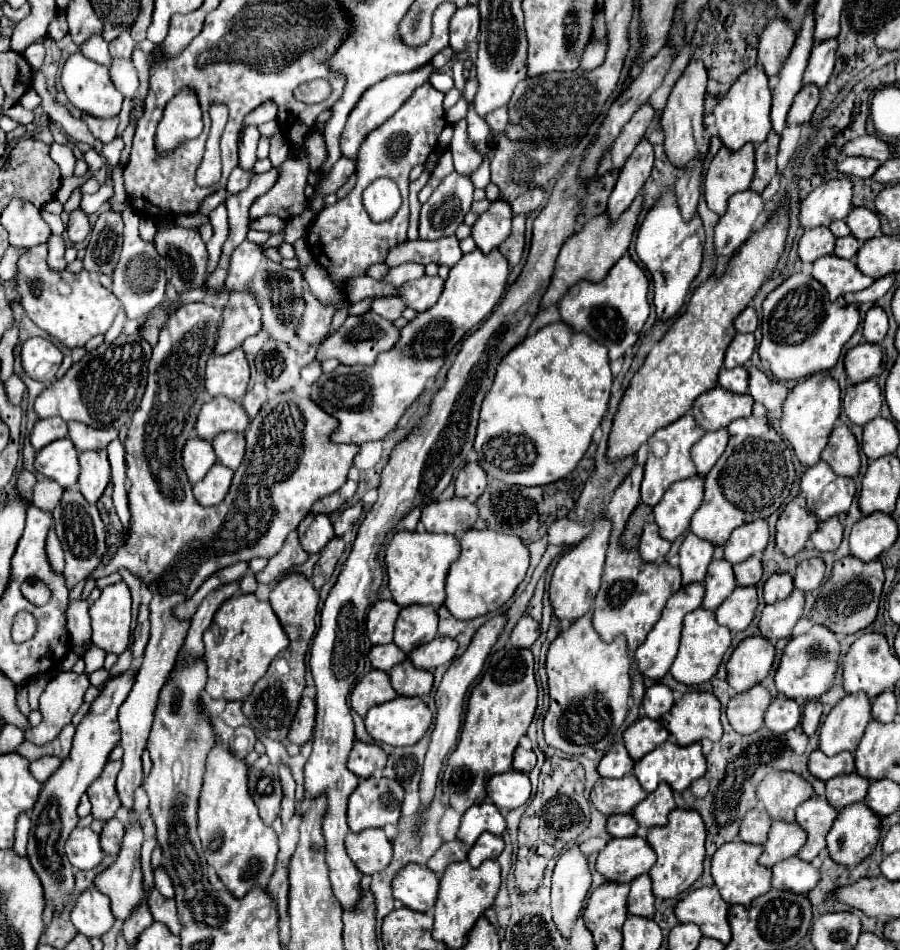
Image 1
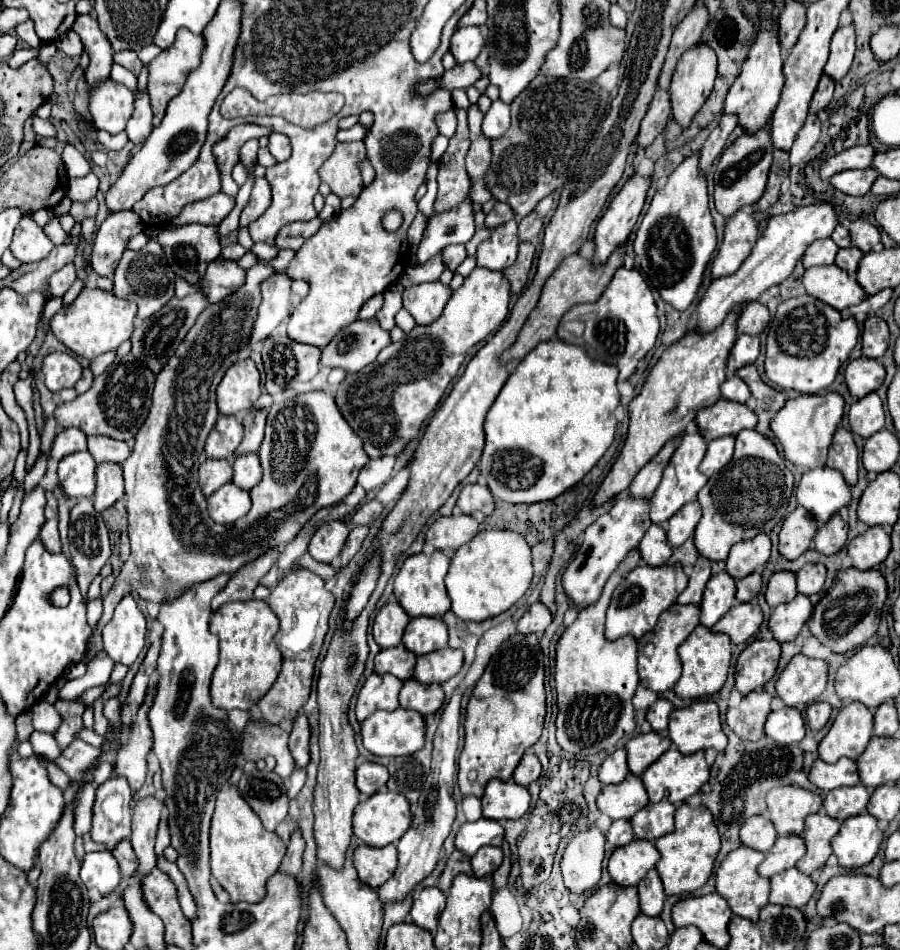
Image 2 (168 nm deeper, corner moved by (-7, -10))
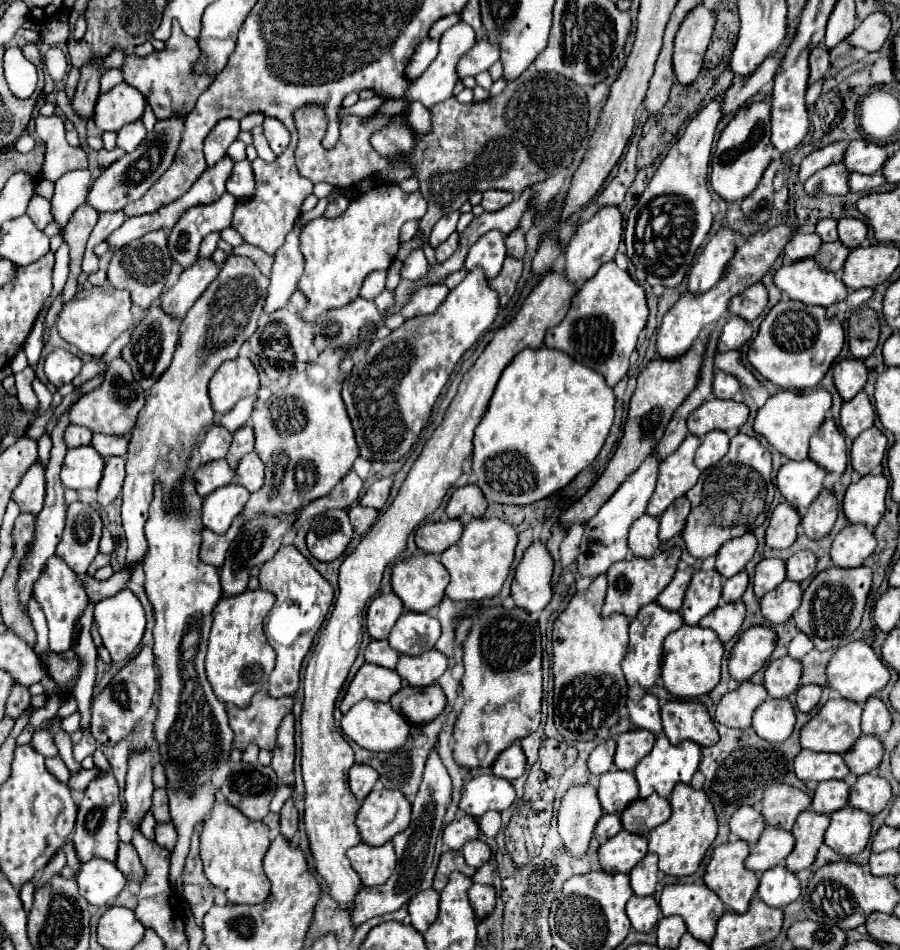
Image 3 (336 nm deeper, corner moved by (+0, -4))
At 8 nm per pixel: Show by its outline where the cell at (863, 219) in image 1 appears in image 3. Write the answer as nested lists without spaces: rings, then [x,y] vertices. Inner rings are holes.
[[[844,218],[838,222],[838,240],[850,250],[864,244],[866,232],[868,232],[868,226],[862,220]]]

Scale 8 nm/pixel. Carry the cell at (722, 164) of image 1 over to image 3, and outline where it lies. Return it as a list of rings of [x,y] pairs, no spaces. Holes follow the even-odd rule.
[[[752,102],[740,108],[728,126],[722,130],[716,152],[712,154],[712,174],[710,182],[718,196],[728,202],[744,200],[758,186],[762,172],[774,158],[774,146],[770,142],[770,104],[768,102]]]

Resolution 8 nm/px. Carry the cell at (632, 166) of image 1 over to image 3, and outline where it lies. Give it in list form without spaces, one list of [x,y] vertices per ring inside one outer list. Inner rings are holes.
[[[606,206],[600,212],[596,212],[588,222],[584,222],[576,230],[576,234],[572,236],[572,240],[566,246],[566,252],[564,252],[564,274],[566,274],[566,278],[576,288],[580,288],[588,278],[592,278],[598,272],[598,268],[602,264],[614,260],[620,238],[622,238],[622,214],[620,214],[620,210]]]

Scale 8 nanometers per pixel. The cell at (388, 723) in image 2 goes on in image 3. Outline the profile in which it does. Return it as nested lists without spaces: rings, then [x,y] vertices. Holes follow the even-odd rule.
[[[362,700],[358,704],[354,704],[340,720],[340,728],[342,732],[354,740],[358,746],[372,750],[372,752],[388,752],[388,750],[396,750],[400,748],[410,732],[410,724],[406,722],[406,718],[392,710],[392,706],[388,702],[374,702],[374,700]]]

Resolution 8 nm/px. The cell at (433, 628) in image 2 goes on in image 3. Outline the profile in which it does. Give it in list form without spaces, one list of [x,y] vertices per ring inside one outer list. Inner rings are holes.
[[[404,612],[388,636],[388,644],[408,656],[418,656],[432,650],[440,638],[440,624],[430,614]]]

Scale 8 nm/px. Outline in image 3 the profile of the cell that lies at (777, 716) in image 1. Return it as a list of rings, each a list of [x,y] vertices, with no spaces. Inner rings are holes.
[[[768,698],[766,702],[762,702],[760,708],[756,708],[752,720],[754,732],[762,740],[770,740],[774,744],[784,742],[792,734],[794,724],[796,724],[796,716],[788,698],[780,698],[780,700]]]

